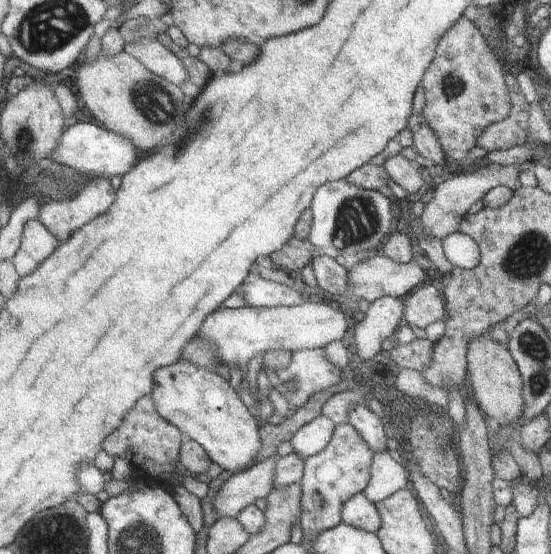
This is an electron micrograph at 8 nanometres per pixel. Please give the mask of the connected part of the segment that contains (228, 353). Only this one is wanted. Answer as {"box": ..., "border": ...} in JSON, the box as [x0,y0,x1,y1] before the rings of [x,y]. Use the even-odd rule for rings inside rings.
{"box":[199,297,351,375],"border":[[[312,297],[302,305],[293,307],[221,308],[206,319],[199,335],[218,347],[218,355],[230,371],[240,369],[244,375],[250,361],[257,355],[265,355],[274,349],[294,353],[326,348],[344,339],[350,323],[351,319],[344,316],[343,307],[323,298]]]}

